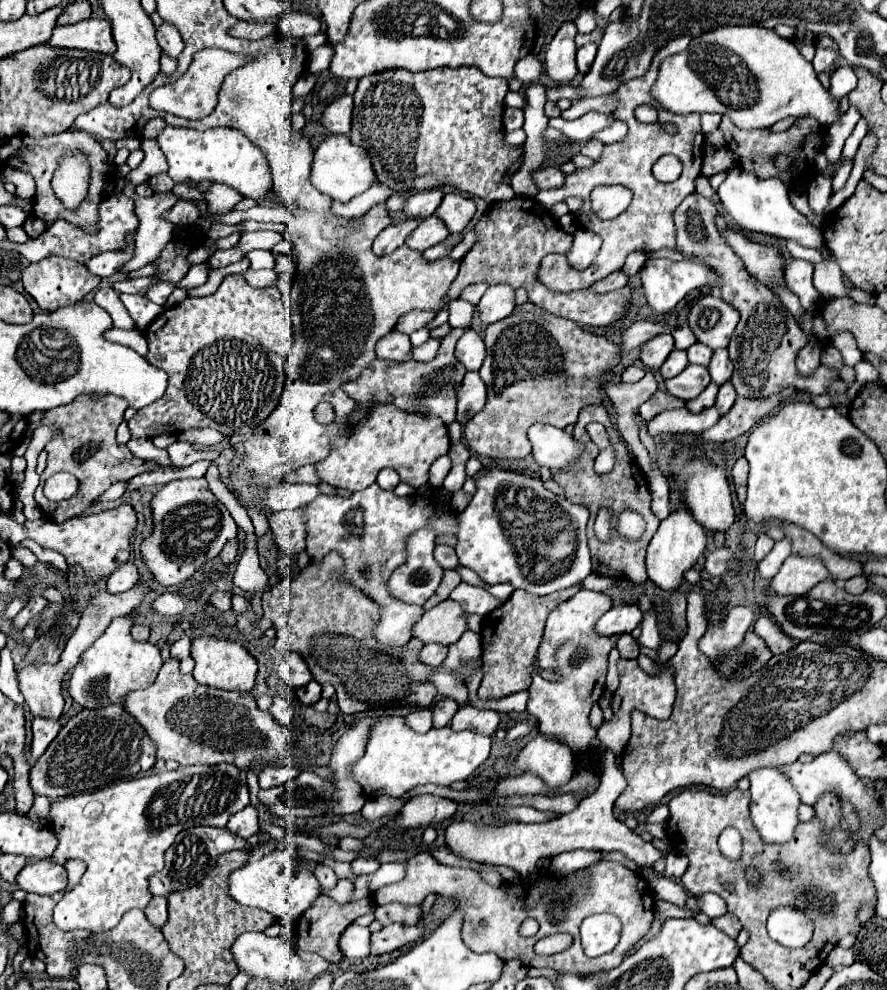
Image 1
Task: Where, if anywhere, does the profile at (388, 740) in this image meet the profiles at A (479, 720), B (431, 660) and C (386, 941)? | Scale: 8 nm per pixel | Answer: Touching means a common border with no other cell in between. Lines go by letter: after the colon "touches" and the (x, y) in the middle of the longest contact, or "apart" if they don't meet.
A: touches (469, 729)
B: apart
C: apart

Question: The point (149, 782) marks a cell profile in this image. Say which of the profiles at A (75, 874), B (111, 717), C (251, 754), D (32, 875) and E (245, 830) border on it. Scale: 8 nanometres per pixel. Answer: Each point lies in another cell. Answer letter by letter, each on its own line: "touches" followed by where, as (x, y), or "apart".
A: touches (82, 874)
B: touches (102, 786)
C: touches (214, 764)
D: touches (56, 862)
E: touches (235, 813)

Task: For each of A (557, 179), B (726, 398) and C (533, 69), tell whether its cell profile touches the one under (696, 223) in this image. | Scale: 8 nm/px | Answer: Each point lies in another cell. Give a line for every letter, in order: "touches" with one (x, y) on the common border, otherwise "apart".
A: apart
B: touches (734, 387)
C: apart

